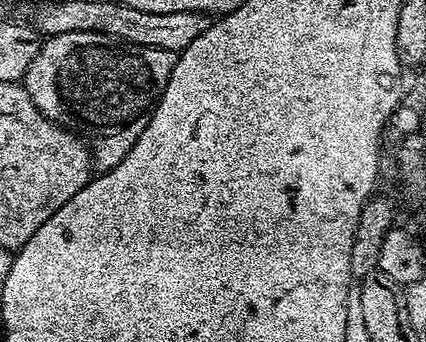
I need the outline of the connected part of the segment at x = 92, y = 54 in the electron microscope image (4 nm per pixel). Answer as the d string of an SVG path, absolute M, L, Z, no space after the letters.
M75 32L49 36L43 41L22 81L24 89L30 94L34 106L53 124L77 133L92 153L92 163L100 172L108 172L126 154L130 146L138 142L138 134L146 130L152 110L164 92L166 82L176 65L177 53L158 50L150 46L125 44L109 36L93 32Z

